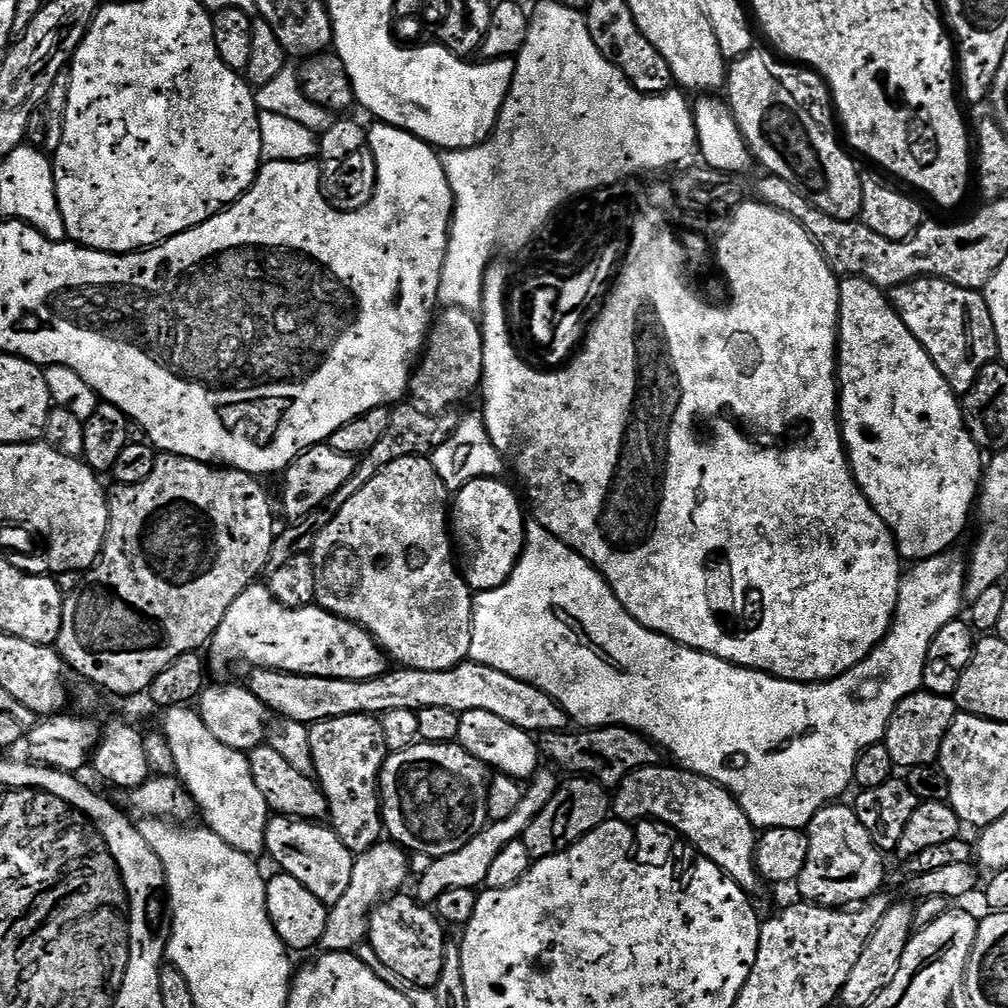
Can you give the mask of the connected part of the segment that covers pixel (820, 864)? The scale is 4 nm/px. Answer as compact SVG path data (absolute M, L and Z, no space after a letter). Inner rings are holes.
M844 802L827 804L809 822L807 829L810 854L806 854L806 866L802 866L802 874L798 881L798 887L805 901L810 904L821 904L824 908L848 908L849 906L863 905L865 900L877 895L884 884L884 860L885 853L866 834L866 826L858 822L858 814L855 807L844 805Z

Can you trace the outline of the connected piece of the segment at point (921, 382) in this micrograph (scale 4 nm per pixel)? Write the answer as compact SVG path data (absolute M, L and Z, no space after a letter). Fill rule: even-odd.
M849 276L840 280L840 335L838 337L838 395L840 398L840 434L844 438L844 446L849 464L852 465L852 477L856 485L864 491L864 496L874 506L876 513L886 522L896 539L896 548L905 561L915 562L934 558L938 554L949 551L952 543L964 532L968 524L968 515L973 515L974 505L978 500L978 493L982 488L982 449L972 441L972 436L964 424L964 409L957 393L942 378L938 366L922 350L918 338L906 330L902 318L893 310L889 297L876 285L861 276Z

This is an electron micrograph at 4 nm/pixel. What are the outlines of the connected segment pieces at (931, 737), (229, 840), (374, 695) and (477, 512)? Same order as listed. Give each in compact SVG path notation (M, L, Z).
M923 690L910 694L906 698L902 698L902 702L898 702L898 706L894 710L894 714L888 723L888 729L883 738L886 750L890 750L890 758L893 765L897 769L907 770L914 766L932 766L940 759L940 747L946 738L946 734L950 730L950 726L956 721L958 709L955 699L951 696L939 696L933 692L925 692Z
M195 707L169 708L163 713L164 725L162 731L164 737L170 742L170 751L174 754L176 776L181 784L188 789L192 800L196 803L199 815L204 815L203 823L222 842L234 846L242 854L256 858L259 852L265 851L266 830L270 819L270 809L266 798L262 798L262 790L254 783L254 770L247 752L239 752L223 742L218 742L210 730L206 730L206 722L202 722L199 711Z
M465 662L450 670L414 670L399 666L393 669L393 672L392 669L386 670L369 680L343 680L279 672L273 668L252 668L246 686L277 717L309 726L350 714L379 717L390 710L419 712L426 706L443 706L459 713L487 710L490 714L498 714L502 722L510 722L523 732L533 734L563 732L570 724L566 710L562 710L550 694L490 666Z
M500 478L472 480L455 493L450 508L450 535L458 567L473 593L502 586L517 568L526 547L526 508L516 492Z

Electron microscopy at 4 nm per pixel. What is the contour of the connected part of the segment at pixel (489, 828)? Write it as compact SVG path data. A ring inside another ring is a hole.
M541 767L536 775L531 777L530 783L525 787L522 802L518 802L518 806L514 810L514 814L510 814L510 818L502 818L485 824L479 834L470 838L470 842L466 842L466 846L462 846L462 850L454 850L454 854L435 857L429 863L432 865L421 874L420 881L416 884L415 899L425 906L432 906L435 905L439 896L446 894L446 890L479 889L484 884L486 870L490 870L494 858L498 858L498 854L502 854L502 850L506 850L506 846L510 846L510 842L523 837L526 826L530 826L530 822L534 822L534 818L538 818L542 806L546 806L546 802L550 802L550 798L554 798L554 794L560 789L561 777L556 777L557 773L551 767L548 767L549 769L547 767Z

